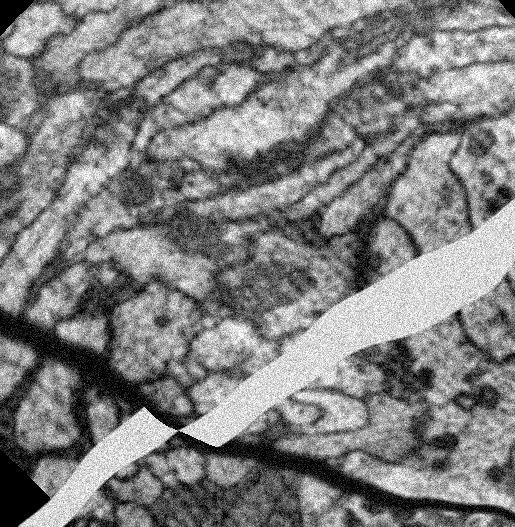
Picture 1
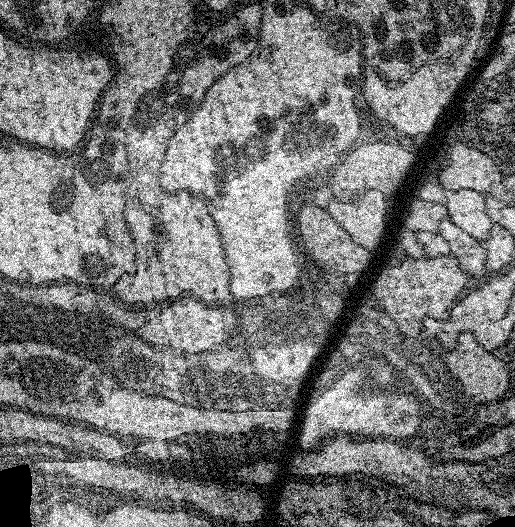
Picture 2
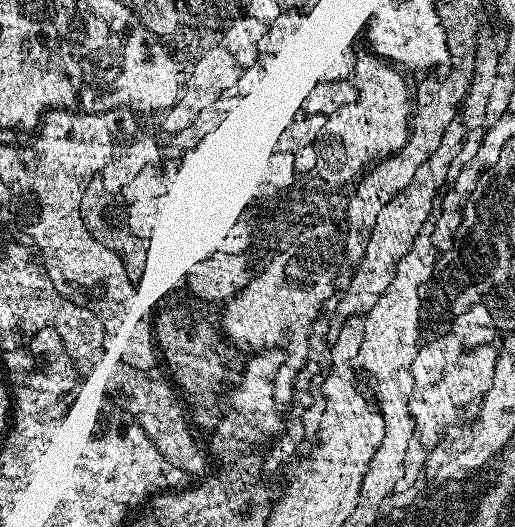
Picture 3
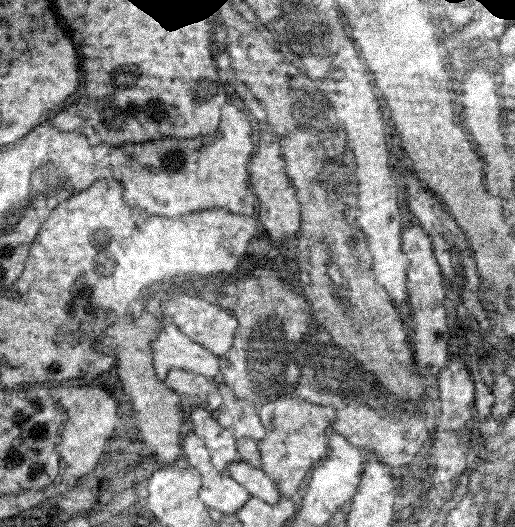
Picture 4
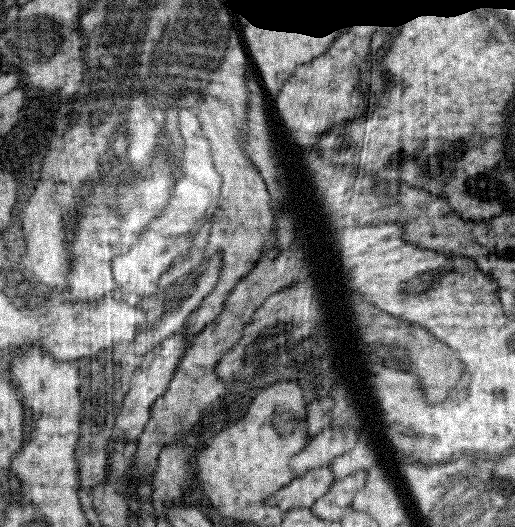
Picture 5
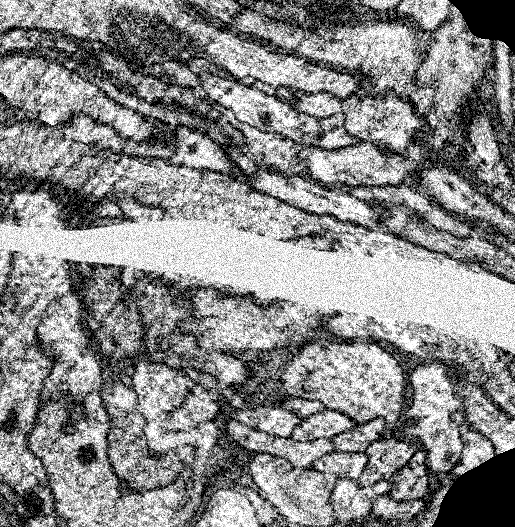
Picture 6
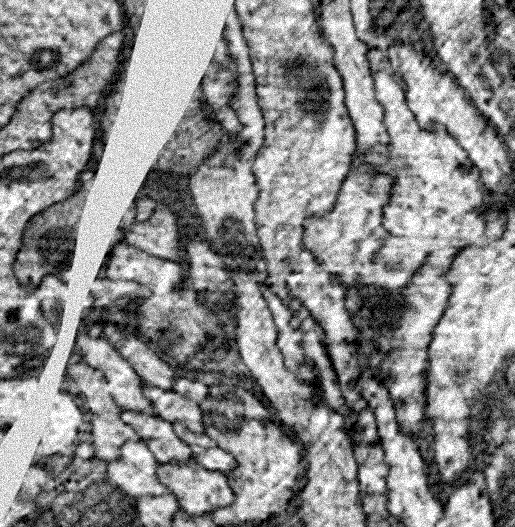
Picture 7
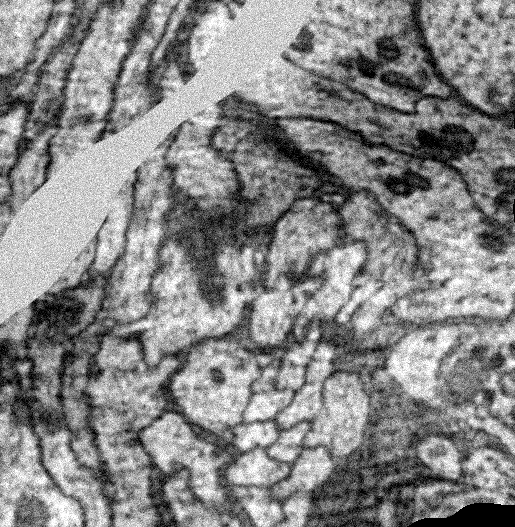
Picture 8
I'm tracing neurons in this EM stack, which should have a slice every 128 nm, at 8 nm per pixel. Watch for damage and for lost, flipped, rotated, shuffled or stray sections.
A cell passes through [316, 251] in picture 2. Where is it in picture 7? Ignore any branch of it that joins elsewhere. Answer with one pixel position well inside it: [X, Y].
[127, 262]

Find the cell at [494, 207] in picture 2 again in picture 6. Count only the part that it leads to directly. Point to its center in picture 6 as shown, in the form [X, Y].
[353, 465]

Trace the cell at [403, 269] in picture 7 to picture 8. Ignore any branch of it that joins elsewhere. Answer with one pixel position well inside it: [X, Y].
[0, 144]

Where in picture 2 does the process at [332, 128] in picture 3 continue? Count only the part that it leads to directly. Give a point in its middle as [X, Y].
[424, 288]

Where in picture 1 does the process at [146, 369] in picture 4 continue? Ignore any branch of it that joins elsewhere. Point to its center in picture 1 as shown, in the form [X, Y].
[384, 438]

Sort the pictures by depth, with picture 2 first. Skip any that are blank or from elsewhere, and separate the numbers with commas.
2, 4, 1, 8, 6, 5, 3, 7

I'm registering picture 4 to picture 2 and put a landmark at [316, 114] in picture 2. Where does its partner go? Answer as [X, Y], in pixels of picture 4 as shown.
[86, 327]

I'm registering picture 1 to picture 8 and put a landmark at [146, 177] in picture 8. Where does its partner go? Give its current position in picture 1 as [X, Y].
[307, 196]

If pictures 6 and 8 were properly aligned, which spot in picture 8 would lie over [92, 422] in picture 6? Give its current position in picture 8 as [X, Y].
[402, 199]

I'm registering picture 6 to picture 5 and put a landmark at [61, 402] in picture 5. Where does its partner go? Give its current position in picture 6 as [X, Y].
[491, 195]

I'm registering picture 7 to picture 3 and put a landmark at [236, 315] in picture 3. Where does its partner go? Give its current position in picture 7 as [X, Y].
[209, 208]

